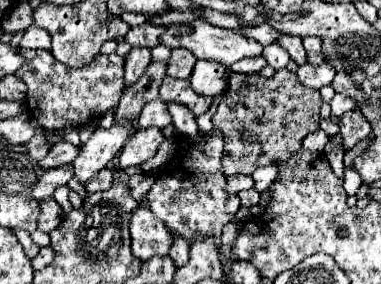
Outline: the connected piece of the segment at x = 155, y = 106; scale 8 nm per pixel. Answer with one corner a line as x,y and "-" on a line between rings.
151,100
143,106
143,112
137,120
137,124
141,128
149,128
149,126
157,126
157,128
165,128
171,124
171,114
167,110
167,104
163,100

